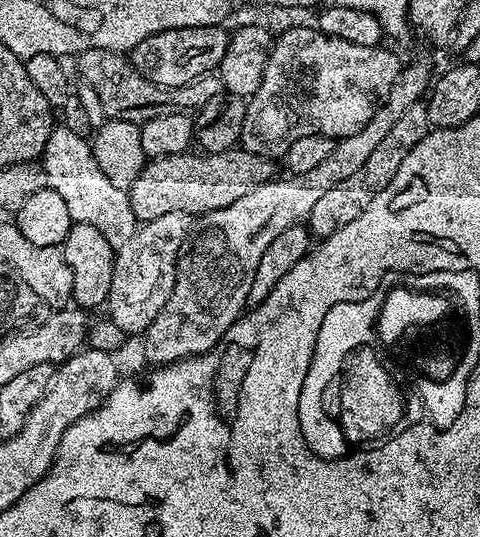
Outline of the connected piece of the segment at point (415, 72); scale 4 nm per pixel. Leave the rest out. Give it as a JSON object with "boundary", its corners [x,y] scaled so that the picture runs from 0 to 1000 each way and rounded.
{"boundary":[[[892,114],[840,117],[825,153],[817,153],[775,220],[758,227],[742,250],[710,255],[692,283],[652,317],[642,317],[642,324],[598,326],[596,335],[560,335],[556,343],[533,346],[533,354],[517,354],[508,369],[492,369],[479,384],[425,395],[410,404],[408,423],[371,471],[358,547],[342,577],[325,585],[300,620],[304,635],[296,641],[296,655],[306,674],[321,678],[313,682],[365,678],[371,670],[390,670],[394,663],[423,663],[450,644],[450,637],[458,637],[463,624],[506,587],[525,540],[525,518],[533,518],[533,495],[542,495],[550,466],[567,458],[567,443],[635,412],[650,384],[658,384],[660,372],[681,354],[742,324],[742,317],[750,317],[750,309],[758,309],[760,298],[775,289],[775,279],[792,272],[808,242],[833,227],[842,205],[873,192],[890,177],[898,156]]]}

